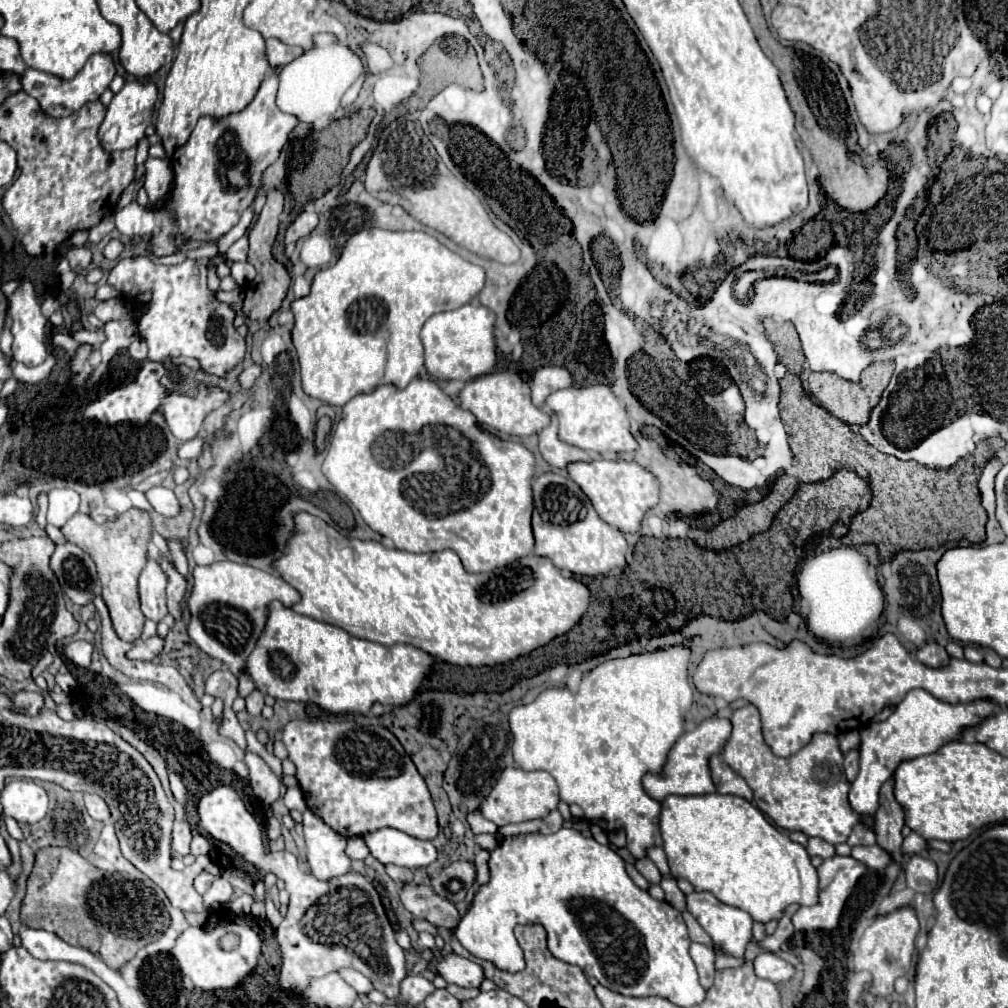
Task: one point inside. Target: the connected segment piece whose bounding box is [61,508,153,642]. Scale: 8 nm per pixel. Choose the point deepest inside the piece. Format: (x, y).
(119, 548)

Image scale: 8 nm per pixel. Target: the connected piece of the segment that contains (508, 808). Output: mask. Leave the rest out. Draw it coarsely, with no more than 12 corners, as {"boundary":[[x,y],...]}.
{"boundary":[[505,768],[481,814],[497,826],[545,818],[559,804],[547,772]]}

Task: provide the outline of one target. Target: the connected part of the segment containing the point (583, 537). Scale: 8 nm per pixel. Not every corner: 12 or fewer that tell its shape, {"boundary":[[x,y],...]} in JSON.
{"boundary":[[563,474],[533,480],[535,554],[559,570],[625,566],[625,536]]}

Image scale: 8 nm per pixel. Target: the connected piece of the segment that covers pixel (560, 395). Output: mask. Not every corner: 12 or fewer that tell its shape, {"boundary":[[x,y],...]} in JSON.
{"boundary":[[609,386],[557,390],[559,438],[587,452],[631,452],[629,416]]}

